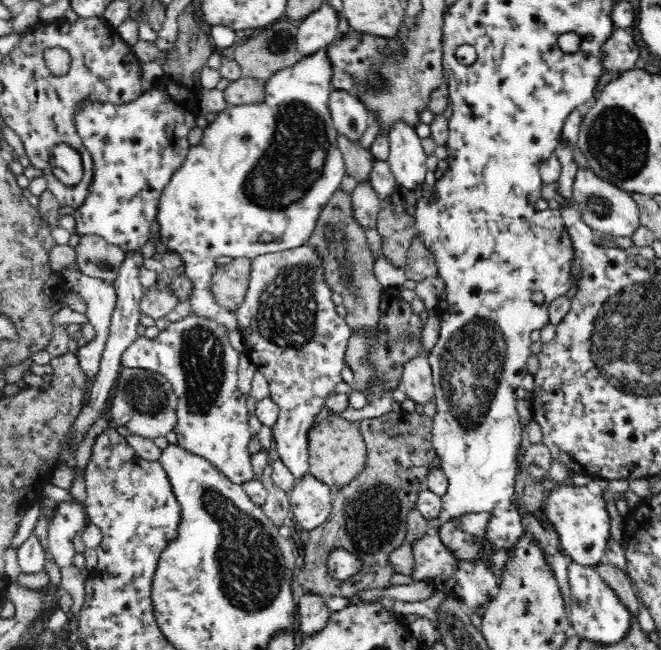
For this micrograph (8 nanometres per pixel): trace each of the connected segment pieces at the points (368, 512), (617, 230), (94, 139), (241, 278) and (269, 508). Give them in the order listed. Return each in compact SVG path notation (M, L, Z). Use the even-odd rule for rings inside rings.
M389 411L382 416L362 419L359 427L366 445L366 462L364 470L343 487L338 489L332 500L331 515L314 530L302 537L304 547L300 559L301 572L297 579L303 592L313 592L322 598L330 596L352 597L359 590L371 588L387 588L391 586L390 579L395 570L389 561L390 552L402 546L407 533L406 518L408 512L415 508L420 491L427 491L428 473L432 466L438 463L437 452L432 444L433 418L416 411ZM332 549L344 549L360 559L360 570L348 580L338 580L329 575L327 560Z
M580 168L577 171L573 183L573 194L583 222L595 234L602 234L611 239L632 237L632 234L642 226L639 208L631 194L600 179L590 168Z
M162 75L159 82L154 85L151 89L144 90L136 100L128 102L126 104L110 104L110 103L86 103L75 116L75 127L77 128L77 133L81 136L83 145L90 152L93 161L94 177L92 178L92 185L90 186L87 198L84 203L75 209L74 217L76 217L76 231L74 235L86 236L94 235L102 238L104 241L119 246L122 250L136 251L140 249L149 240L151 235L151 226L155 222L157 216L157 208L159 206L159 199L162 197L166 186L170 184L172 180L172 175L174 175L184 164L184 160L188 157L192 145L188 141L188 132L192 130L196 124L196 116L198 116L198 111L196 110L196 103L188 100L188 95L196 95L196 90L192 87L183 86L179 84L176 80L173 80L169 75Z
M240 257L215 269L211 278L212 293L219 306L234 312L242 305L249 288L251 259Z
M272 460L266 462L263 468L261 480L267 490L267 497L265 503L261 506L264 514L277 526L284 524L284 520L291 516L290 503L286 491L278 488L271 479L271 472L273 469Z

